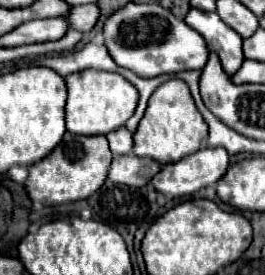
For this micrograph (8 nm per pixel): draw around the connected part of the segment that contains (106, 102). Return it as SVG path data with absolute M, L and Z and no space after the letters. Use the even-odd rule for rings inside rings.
M83 70L83 72L75 72L67 76L65 82L69 88L65 120L67 120L67 130L73 134L85 134L85 136L107 134L123 126L133 116L139 102L137 88L115 72Z

